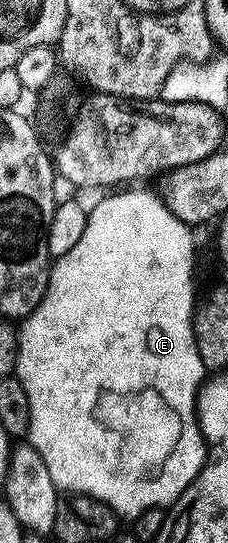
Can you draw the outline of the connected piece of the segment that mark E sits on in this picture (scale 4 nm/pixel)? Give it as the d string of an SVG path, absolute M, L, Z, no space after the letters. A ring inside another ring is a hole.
M122 191L111 192L114 193L111 197L104 198L95 209L89 210L80 243L76 243L76 247L72 247L68 255L53 262L54 269L49 270L50 281L46 284L40 303L20 325L16 376L24 391L28 391L29 444L34 445L40 451L44 463L48 463L48 475L52 475L55 487L70 495L82 493L86 497L94 497L114 510L119 518L133 519L149 509L167 507L170 504L173 506L198 476L208 450L202 440L202 431L198 428L196 408L198 391L204 381L204 366L194 338L196 296L194 297L194 237L190 234L193 233L191 226L185 225L166 206L161 196L118 192Z

